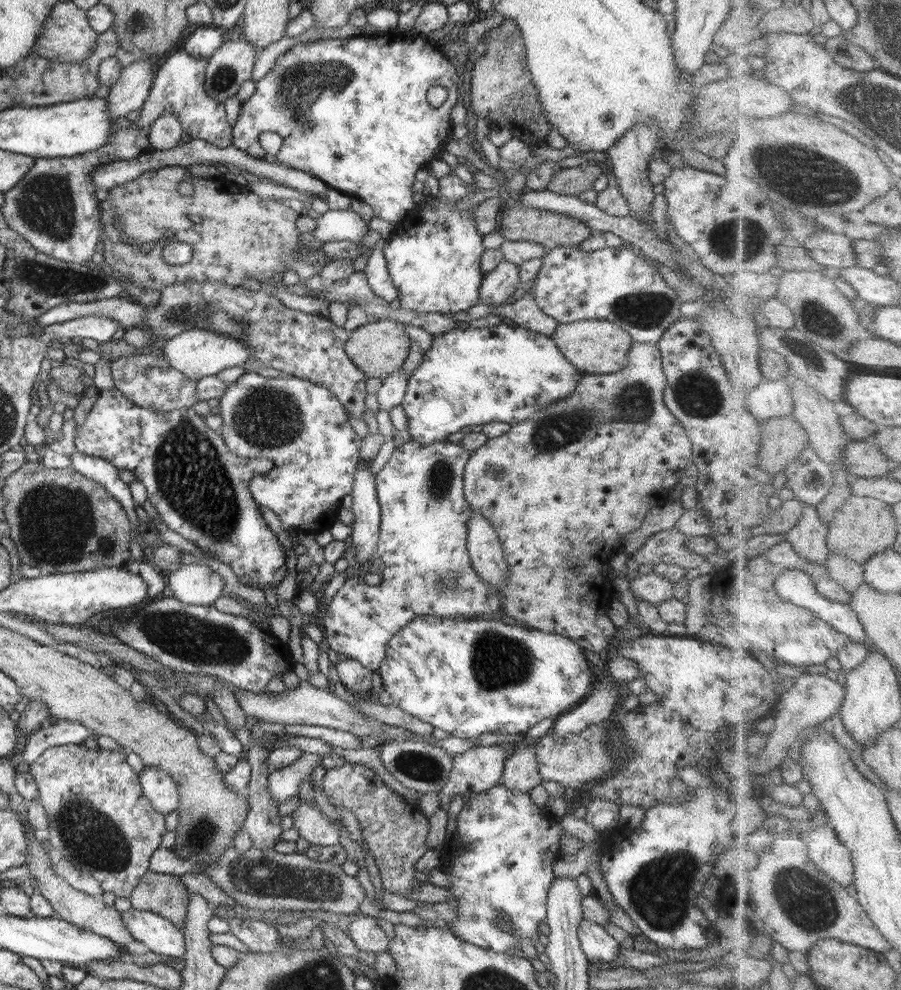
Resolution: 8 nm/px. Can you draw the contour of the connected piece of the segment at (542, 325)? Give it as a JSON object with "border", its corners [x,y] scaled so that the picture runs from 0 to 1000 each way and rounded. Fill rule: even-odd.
{"border":[[[582,298],[575,303],[566,306],[559,306],[558,309],[553,308],[548,313],[554,319],[562,319],[572,328],[579,331],[612,339],[616,334],[617,328],[622,325],[615,323],[612,319],[604,317],[604,314],[595,307],[590,298]]]}

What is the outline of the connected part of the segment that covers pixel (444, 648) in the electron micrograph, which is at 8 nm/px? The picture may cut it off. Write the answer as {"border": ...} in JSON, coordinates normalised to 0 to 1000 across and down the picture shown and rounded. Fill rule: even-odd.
{"border":[[[463,622],[457,628],[451,630],[441,638],[431,649],[428,665],[422,671],[418,680],[424,684],[425,695],[434,703],[434,710],[448,717],[454,722],[461,723],[468,729],[474,729],[481,735],[491,735],[501,743],[508,745],[528,746],[533,741],[567,741],[584,740],[590,733],[595,733],[604,725],[616,727],[620,722],[632,718],[637,711],[643,709],[650,697],[656,696],[660,686],[657,677],[653,675],[646,654],[624,640],[602,638],[597,635],[584,635],[576,631],[566,631],[559,627],[548,626],[545,623],[512,624],[491,622]]]}

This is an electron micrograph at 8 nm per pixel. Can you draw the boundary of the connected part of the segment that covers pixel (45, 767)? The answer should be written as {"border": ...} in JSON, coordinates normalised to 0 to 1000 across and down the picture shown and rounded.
{"border":[[[74,752],[52,756],[31,776],[32,783],[36,784],[41,792],[42,807],[48,812],[54,826],[54,838],[51,840],[51,848],[55,849],[57,854],[62,857],[62,862],[65,866],[73,866],[84,879],[102,885],[112,894],[114,901],[124,901],[130,907],[143,907],[158,885],[165,881],[166,866],[179,855],[180,844],[185,840],[183,823],[175,820],[160,804],[155,796],[154,782],[141,771],[139,763],[138,761],[112,755],[100,757],[93,752]]]}

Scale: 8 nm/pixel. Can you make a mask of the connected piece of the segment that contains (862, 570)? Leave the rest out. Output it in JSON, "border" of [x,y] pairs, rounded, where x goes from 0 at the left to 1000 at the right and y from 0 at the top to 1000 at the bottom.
{"border":[[[923,559],[918,573],[921,575],[923,584],[941,598],[948,600],[958,589],[961,589],[962,574],[946,564]]]}

